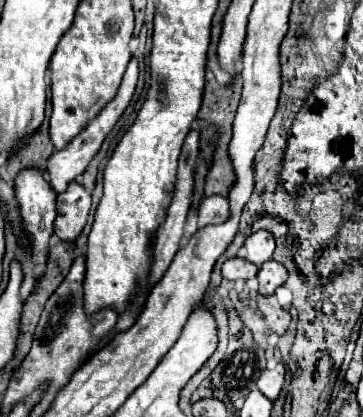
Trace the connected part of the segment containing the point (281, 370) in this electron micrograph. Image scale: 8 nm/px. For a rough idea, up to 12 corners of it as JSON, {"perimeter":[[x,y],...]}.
{"perimeter":[[285,365],[265,369],[257,387],[267,399],[275,401],[285,379]]}

